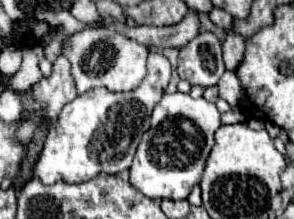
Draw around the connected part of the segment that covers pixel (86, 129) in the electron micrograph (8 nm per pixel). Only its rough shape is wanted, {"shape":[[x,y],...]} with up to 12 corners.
{"shape":[[149,53],[127,93],[91,89],[49,123],[35,175],[83,183],[131,167],[171,77]]}

